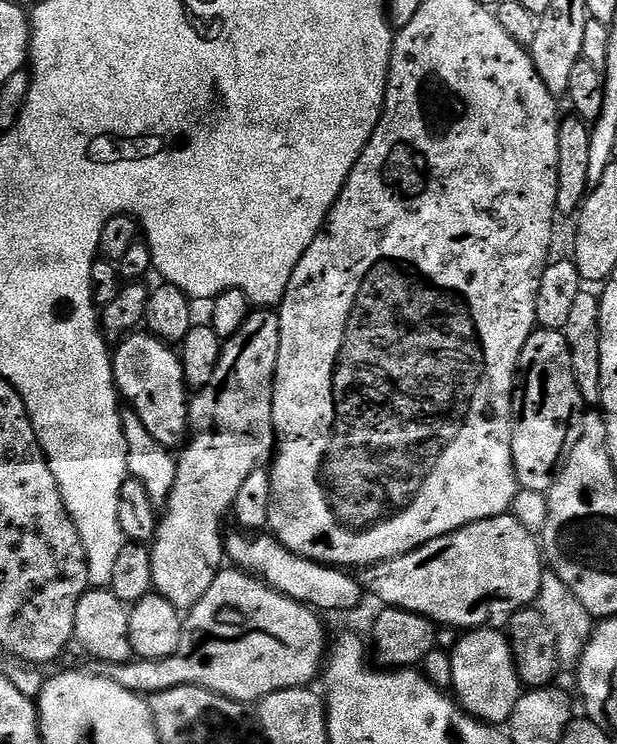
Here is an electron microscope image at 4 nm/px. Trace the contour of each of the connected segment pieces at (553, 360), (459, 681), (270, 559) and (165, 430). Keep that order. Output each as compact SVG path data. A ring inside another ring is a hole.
M540 328L532 332L522 354L519 355L517 377L512 397L511 434L512 465L515 466L517 485L520 488L547 493L581 436L583 416L586 411L581 391L578 390L578 384L574 379L569 343L566 342L563 331L554 328Z
M474 628L465 631L460 637L458 646L452 649L453 682L451 691L465 712L469 712L476 720L493 726L507 725L510 714L514 714L514 706L522 695L520 675L516 673L516 658L512 655L512 641L503 631L495 628Z
M237 533L232 536L230 534L225 539L227 559L235 567L264 580L272 588L298 596L300 603L315 611L344 612L358 607L362 598L364 599L364 591L359 581L347 571L304 559L282 546L270 534Z
M137 330L115 345L111 353L112 373L117 393L131 411L142 418L142 426L169 450L176 450L189 435L188 406L190 392L184 383L180 357L163 340L144 330Z

